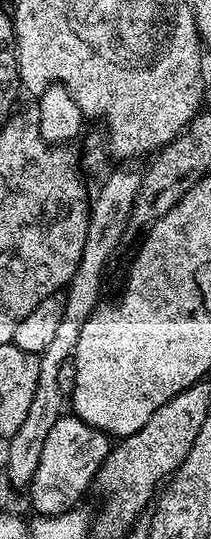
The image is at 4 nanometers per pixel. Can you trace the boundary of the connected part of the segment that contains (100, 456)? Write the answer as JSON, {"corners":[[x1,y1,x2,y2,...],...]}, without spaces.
{"corners":[[63,416,50,429,43,445,42,456,34,472,30,489,32,489,32,506,40,516,65,514,73,509,76,502,96,480,96,474,108,456,110,449,109,435,103,430,86,424,75,416]]}

